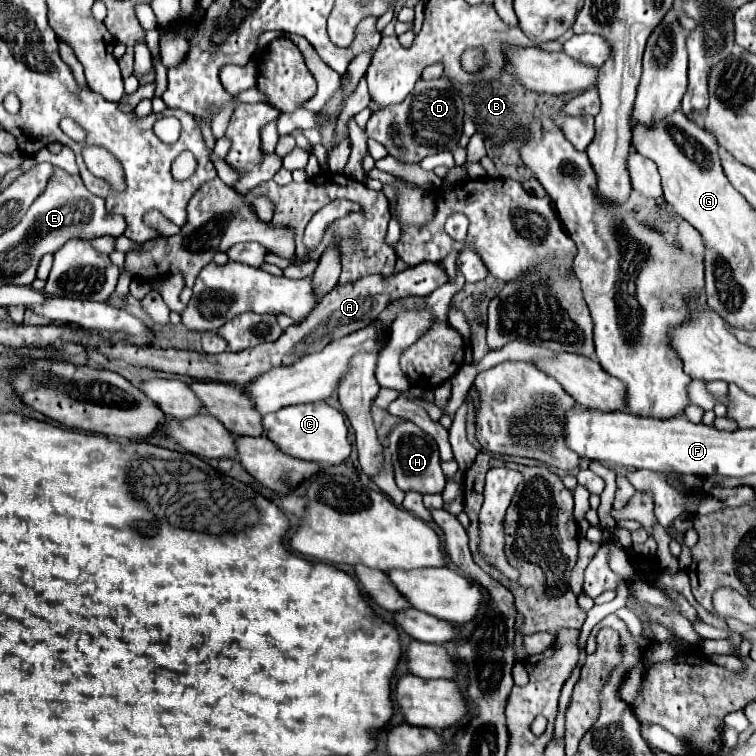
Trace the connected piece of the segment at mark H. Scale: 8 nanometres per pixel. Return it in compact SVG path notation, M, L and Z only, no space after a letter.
M403 420L391 430L391 434L389 434L389 456L391 456L393 470L395 470L395 480L397 480L401 490L405 490L405 492L415 490L421 494L443 492L445 476L441 472L441 460L439 460L437 444L429 434L425 434L413 422Z

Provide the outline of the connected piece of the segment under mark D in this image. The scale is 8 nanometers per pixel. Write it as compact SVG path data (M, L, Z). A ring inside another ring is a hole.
M441 76L435 80L419 80L413 92L401 102L391 104L379 112L373 112L367 128L367 136L381 142L389 156L405 162L405 164L419 164L425 156L437 154L443 150L453 150L459 144L463 134L463 100L457 88ZM415 98L415 106L413 106Z

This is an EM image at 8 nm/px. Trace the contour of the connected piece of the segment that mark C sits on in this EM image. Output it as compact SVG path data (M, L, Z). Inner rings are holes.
M325 402L297 404L297 406L287 406L283 410L277 410L273 414L265 414L263 426L265 426L265 436L269 440L273 440L283 452L301 460L311 460L319 464L341 464L351 454L345 416Z

